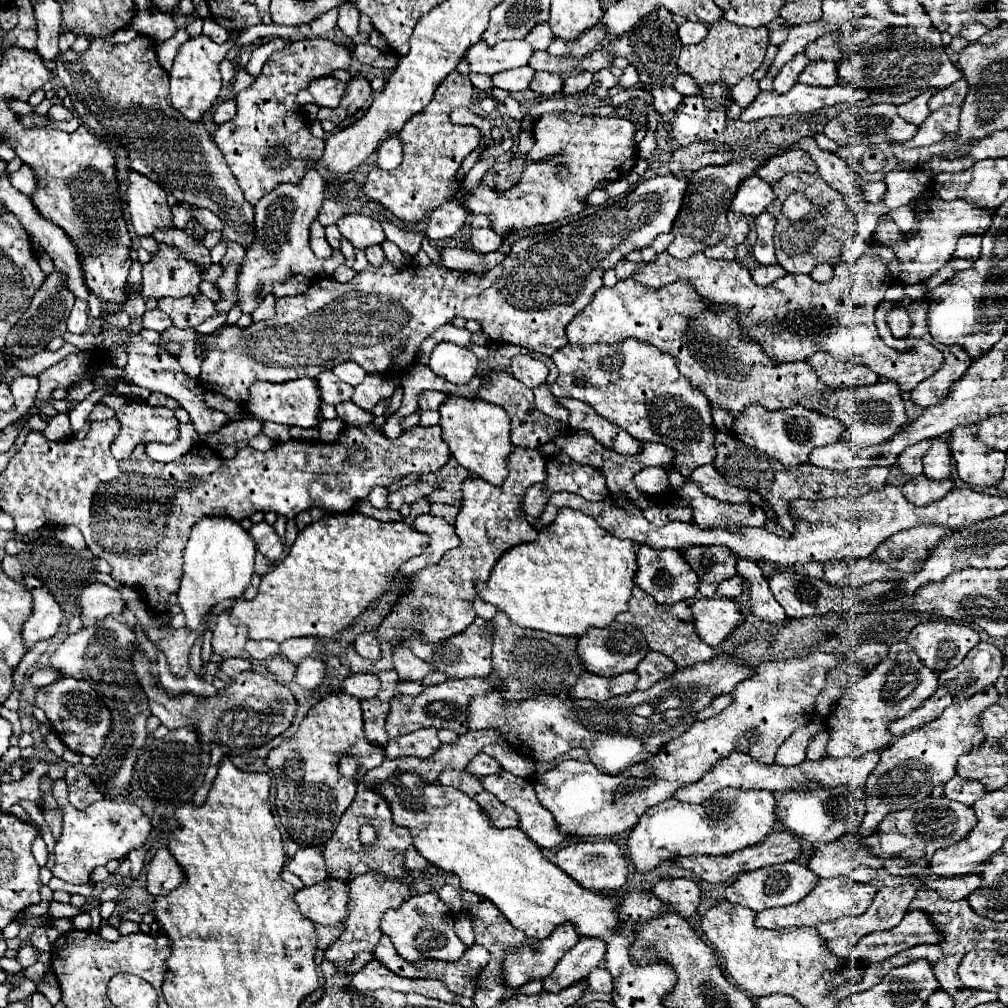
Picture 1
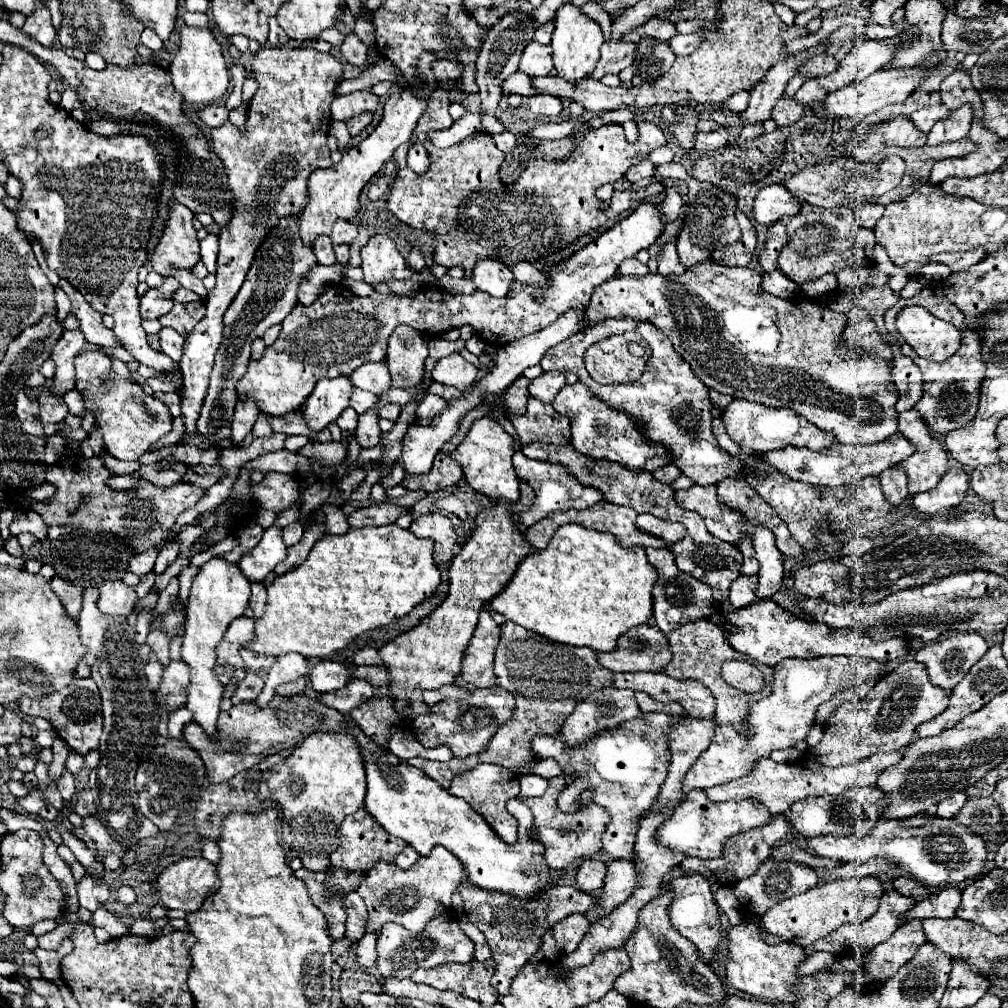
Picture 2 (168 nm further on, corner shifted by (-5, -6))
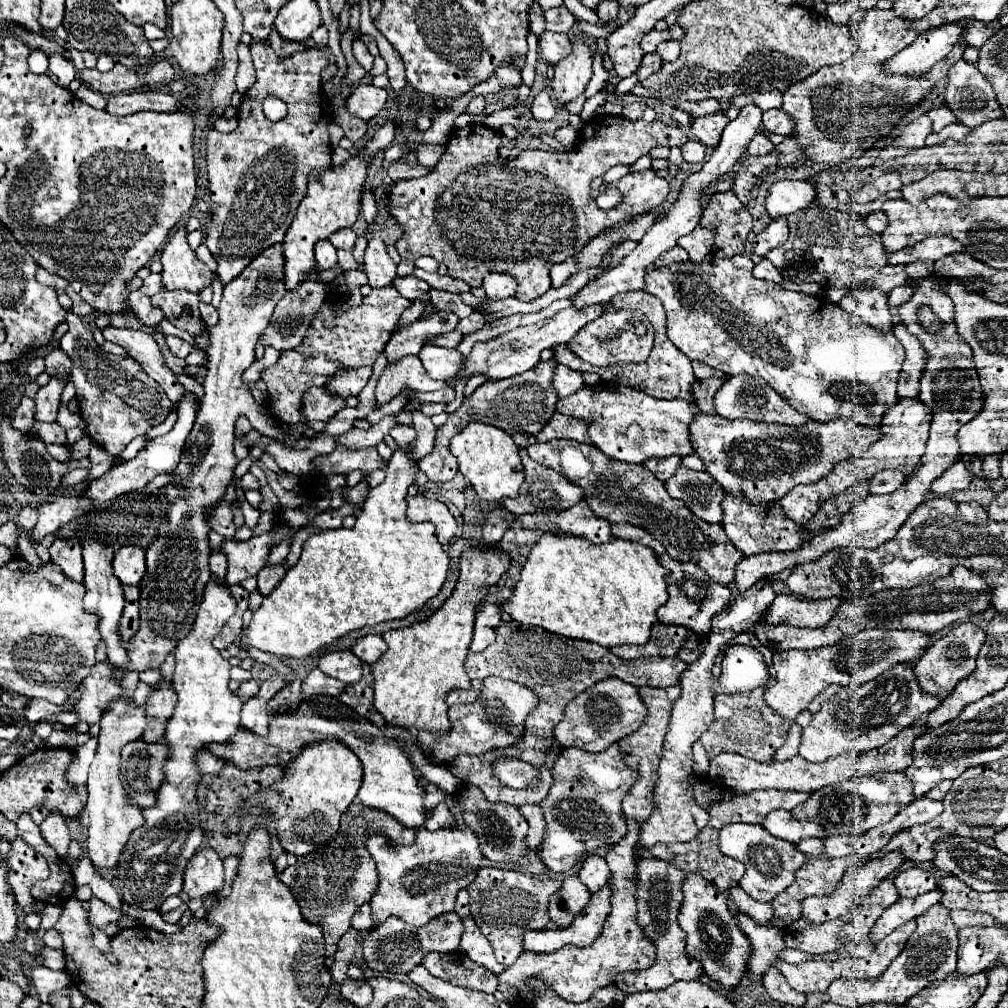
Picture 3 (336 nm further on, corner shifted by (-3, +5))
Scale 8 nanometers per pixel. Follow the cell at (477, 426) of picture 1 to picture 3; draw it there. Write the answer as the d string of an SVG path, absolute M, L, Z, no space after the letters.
M470 422L450 440L450 450L458 458L460 472L482 500L502 500L518 496L520 484L524 482L524 468L518 456L518 446L508 432L484 422Z

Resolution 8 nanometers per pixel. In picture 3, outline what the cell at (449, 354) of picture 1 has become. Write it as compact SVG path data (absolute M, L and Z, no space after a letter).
M424 346L418 354L426 372L434 380L450 380L464 368L464 356L452 348Z

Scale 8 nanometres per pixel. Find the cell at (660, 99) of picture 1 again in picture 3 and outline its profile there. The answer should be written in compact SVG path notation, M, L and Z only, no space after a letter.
M692 140L684 142L680 146L680 150L682 150L682 156L684 156L686 162L702 162L704 156L706 156L704 144L698 144L698 142L692 142Z

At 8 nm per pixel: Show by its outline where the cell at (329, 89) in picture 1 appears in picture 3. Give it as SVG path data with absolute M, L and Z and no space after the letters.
M360 84L356 86L356 90L348 96L346 100L346 108L350 114L370 120L374 118L386 104L386 90L384 88L376 88L372 84Z

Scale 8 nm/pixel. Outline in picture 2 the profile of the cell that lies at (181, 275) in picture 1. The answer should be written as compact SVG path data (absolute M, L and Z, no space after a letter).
M166 279L162 287L148 289L148 293L144 293L144 297L140 299L140 315L142 315L142 319L158 319L164 313L168 313L172 309L172 305L174 305L170 295L178 287L180 287L178 281Z

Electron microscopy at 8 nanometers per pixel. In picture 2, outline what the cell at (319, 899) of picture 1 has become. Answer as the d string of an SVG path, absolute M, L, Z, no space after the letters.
M348 893L346 895L346 909L348 909L348 919L346 919L346 937L352 941L360 941L364 935L364 927L366 927L366 907L364 903L354 903L354 901L362 901L360 895L356 893Z

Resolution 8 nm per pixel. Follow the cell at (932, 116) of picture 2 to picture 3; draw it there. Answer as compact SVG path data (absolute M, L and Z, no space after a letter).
M942 106L942 108L936 108L936 110L928 110L926 112L932 120L934 120L934 130L940 130L940 128L944 128L946 124L952 124L952 122L958 122L956 120L956 116L946 108L946 106Z

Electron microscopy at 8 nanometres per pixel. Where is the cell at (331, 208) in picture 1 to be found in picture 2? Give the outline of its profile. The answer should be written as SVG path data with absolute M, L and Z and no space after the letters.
M340 219L340 223L334 225L330 239L334 245L350 245L356 239L356 235L358 235L358 227L350 221Z

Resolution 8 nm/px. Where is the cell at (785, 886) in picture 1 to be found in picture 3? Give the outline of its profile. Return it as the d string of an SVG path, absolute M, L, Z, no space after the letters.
M728 824L720 832L720 852L740 860L746 866L746 874L740 878L740 888L758 902L772 902L780 892L784 892L792 882L794 874L802 864L806 864L806 854L802 854L792 842L780 840L768 834L758 824Z

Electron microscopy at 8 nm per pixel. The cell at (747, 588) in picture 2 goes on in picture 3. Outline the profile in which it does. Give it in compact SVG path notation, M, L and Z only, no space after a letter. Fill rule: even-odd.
M932 274L926 278L918 278L916 280L918 286L914 286L914 294L908 302L898 306L898 314L902 318L902 324L906 326L906 330L910 334L914 334L922 348L926 350L926 370L922 374L920 380L920 400L922 404L926 404L932 410L932 422L930 422L930 438L926 444L926 454L922 456L920 464L916 466L916 470L906 476L904 484L892 492L890 496L868 496L866 500L858 502L844 518L838 526L822 530L818 536L814 536L812 540L808 540L800 550L794 552L766 552L766 554L756 554L750 558L744 558L738 566L736 566L736 588L738 592L746 592L756 580L772 576L776 572L782 572L784 568L794 568L798 564L806 564L806 562L814 562L818 560L822 554L830 552L832 548L842 548L842 546L860 546L860 548L878 548L880 544L888 542L890 538L896 536L898 528L906 522L908 514L924 502L926 492L930 490L930 484L950 466L950 462L960 458L958 446L956 446L956 432L960 426L964 426L966 422L970 422L982 408L958 408L960 400L966 398L982 398L980 388L972 388L972 382L976 380L976 370L974 370L974 362L972 362L972 348L962 340L962 336L956 330L954 324L954 302L950 300L950 296L946 292L942 292L940 288L940 280ZM920 304L928 304L932 306L934 312L938 312L940 320L944 322L944 330L940 334L926 334L916 320L916 308Z

